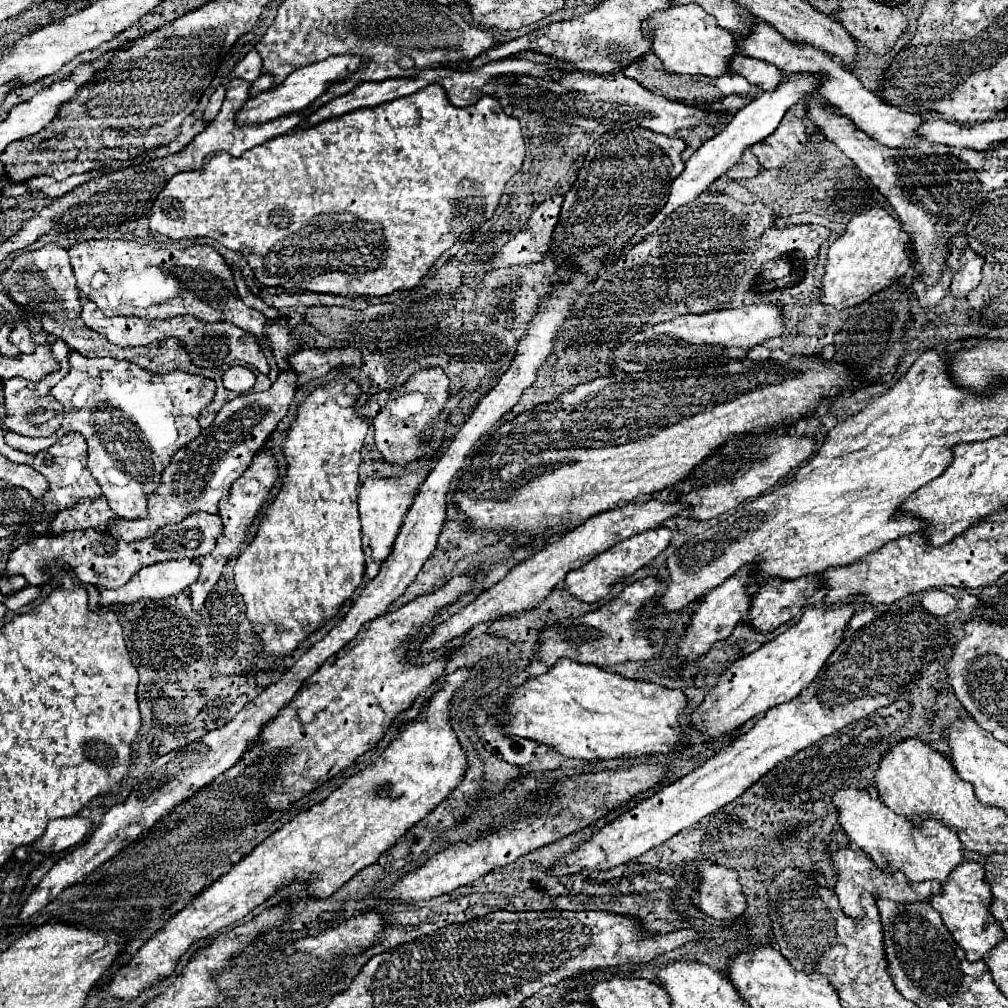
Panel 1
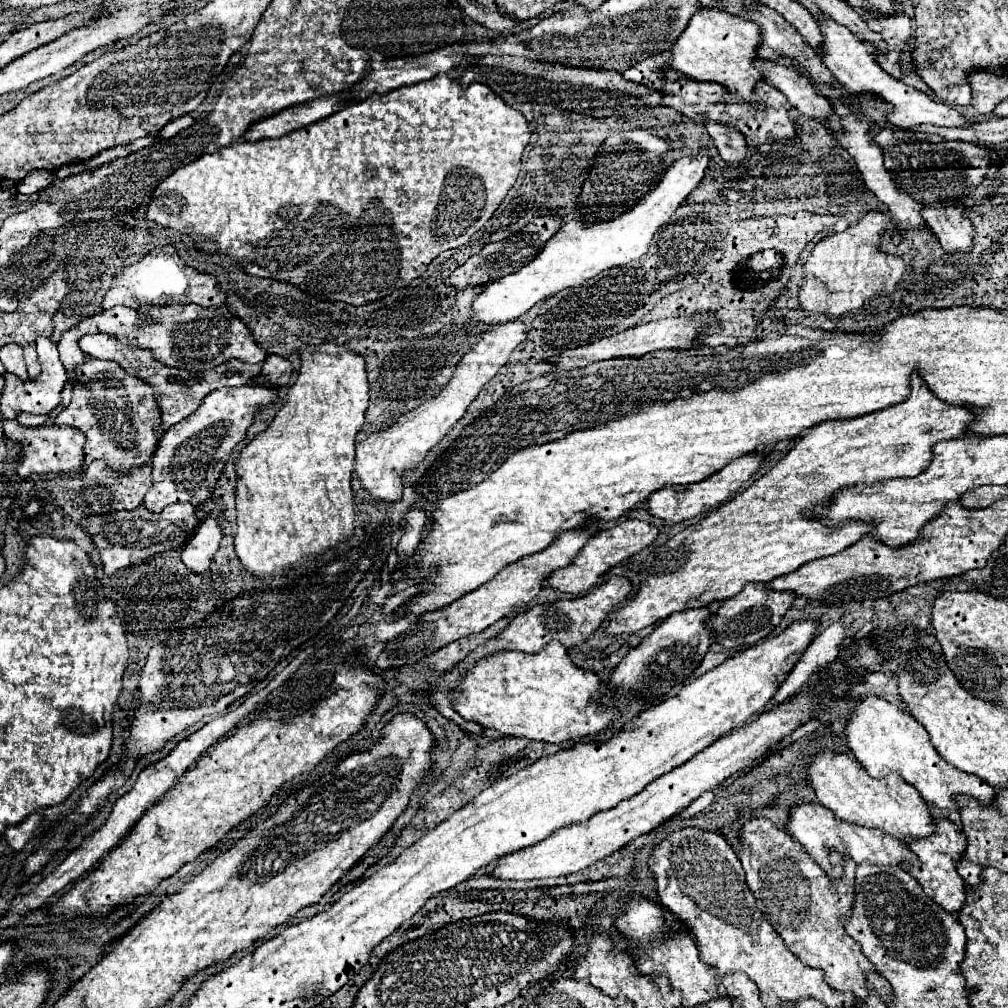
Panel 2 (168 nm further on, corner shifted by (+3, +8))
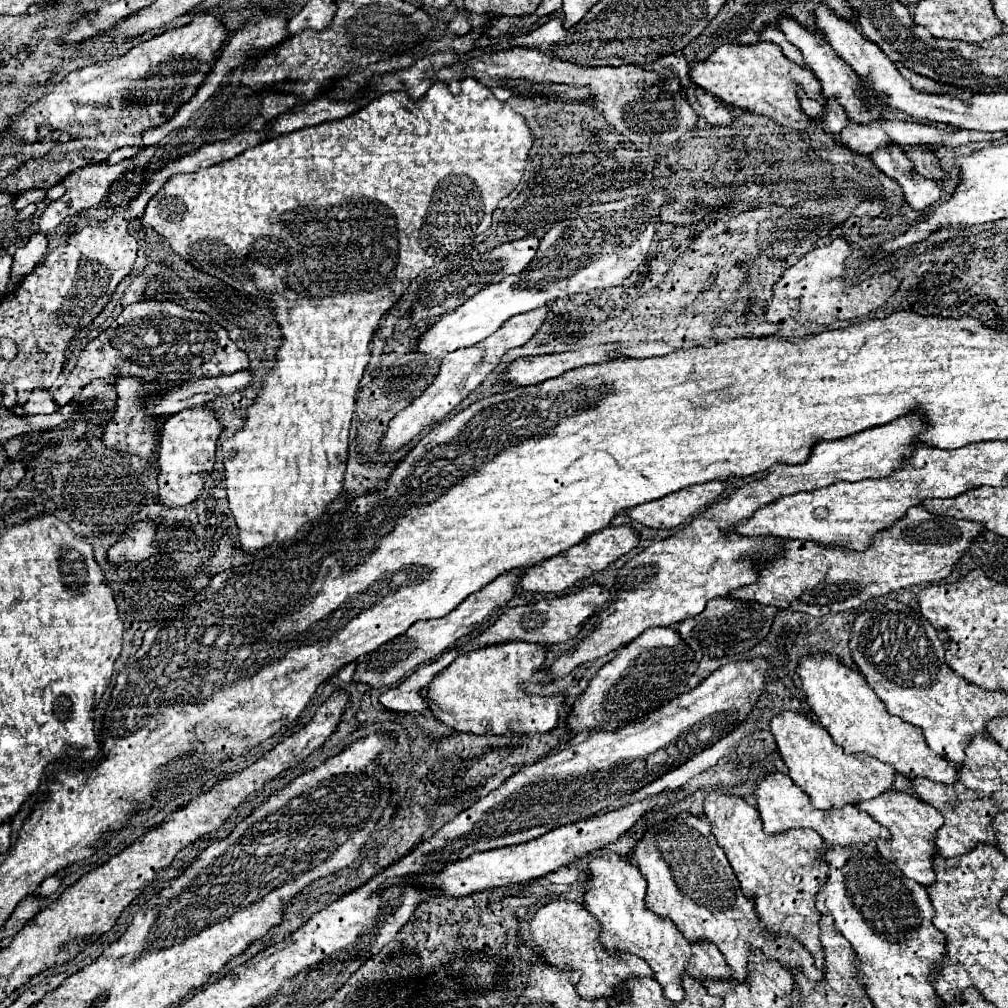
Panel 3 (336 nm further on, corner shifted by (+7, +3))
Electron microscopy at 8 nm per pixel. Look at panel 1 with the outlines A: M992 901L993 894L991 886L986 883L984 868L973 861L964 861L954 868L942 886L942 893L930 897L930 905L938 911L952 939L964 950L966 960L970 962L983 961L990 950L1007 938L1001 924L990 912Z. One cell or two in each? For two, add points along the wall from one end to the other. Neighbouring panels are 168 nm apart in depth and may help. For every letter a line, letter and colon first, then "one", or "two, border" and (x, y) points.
A: one

